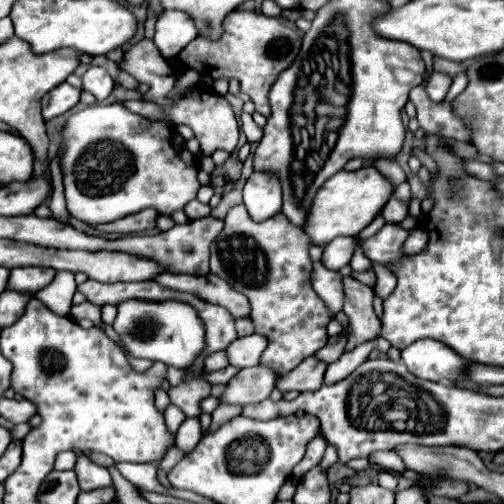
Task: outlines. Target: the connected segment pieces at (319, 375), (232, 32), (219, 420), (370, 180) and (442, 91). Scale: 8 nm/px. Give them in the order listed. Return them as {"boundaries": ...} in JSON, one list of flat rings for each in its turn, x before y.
{"boundaries":[[[309,356,303,360,293,372,279,376,275,388,281,392,315,392,323,386,323,374,327,370,327,364,321,362,315,356]],[[233,10,225,18,223,28,225,34,221,40,213,42,198,36,179,52,177,60,199,74,209,74,213,80,239,80,241,90,255,102,257,112,269,116,269,88,277,76,295,60,301,48,303,32,295,26,295,22,285,20,283,16,269,18,255,10]],[[219,404,219,408,213,412,213,422,211,422,211,428,209,430,217,430,219,426,223,426,225,422,233,420,235,416,239,416,243,412,243,406,237,406,237,404]],[[363,166,355,172,341,170,333,174,333,178,329,178,317,192,305,232,309,234,311,242,319,246,329,244,337,236,357,236,365,226,373,222,373,218,383,210,391,196,391,182,375,166]],[[433,72,427,82,427,94,431,96,431,100,441,102,447,96,449,86,451,86,451,76,447,76,443,72]]]}

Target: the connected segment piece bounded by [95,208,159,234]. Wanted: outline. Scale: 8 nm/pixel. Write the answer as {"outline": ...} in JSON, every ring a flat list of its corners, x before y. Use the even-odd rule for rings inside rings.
{"outline":[[145,208,141,212,129,214,121,220,109,222,109,224,97,224,95,230,99,232,115,232,115,234,139,234,145,230,153,230,157,224,157,216,159,212,153,208]]}

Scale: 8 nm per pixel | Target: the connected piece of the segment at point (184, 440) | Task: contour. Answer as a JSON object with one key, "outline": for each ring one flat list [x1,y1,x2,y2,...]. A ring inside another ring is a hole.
{"outline":[[187,418,179,426,179,432,177,432,177,438,175,438,175,448,179,448,183,454,189,454,201,438,203,438,203,430,201,430,199,420]]}

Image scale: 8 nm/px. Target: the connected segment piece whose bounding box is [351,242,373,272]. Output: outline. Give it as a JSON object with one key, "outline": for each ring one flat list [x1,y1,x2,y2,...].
{"outline":[[361,242,357,244,357,254,353,256,353,260,351,260,351,268,355,270,355,272,365,272,365,270,373,270,373,266,371,266,371,260,361,252]]}

